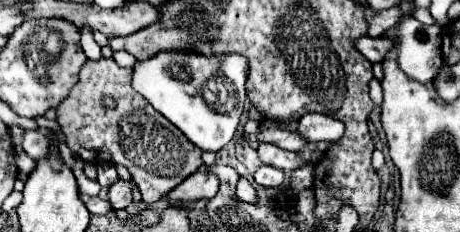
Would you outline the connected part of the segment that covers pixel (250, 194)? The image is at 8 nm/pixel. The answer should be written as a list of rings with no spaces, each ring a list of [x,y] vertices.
[[[241,178],[239,184],[237,184],[237,198],[239,198],[239,200],[245,200],[245,202],[249,202],[249,204],[255,204],[255,202],[259,200],[255,188],[253,188],[251,182],[245,180],[245,178]]]

